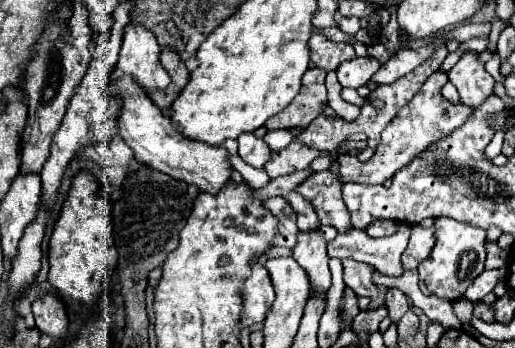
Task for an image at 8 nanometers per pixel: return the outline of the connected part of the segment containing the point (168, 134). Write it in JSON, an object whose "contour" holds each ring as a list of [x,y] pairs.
{"contour":[[[122,76],[110,82],[108,96],[120,100],[120,116],[118,116],[118,134],[132,148],[134,158],[140,164],[146,164],[154,170],[168,174],[174,180],[182,180],[186,184],[198,186],[200,192],[218,194],[222,186],[232,178],[234,168],[230,164],[230,154],[224,146],[206,146],[194,140],[184,138],[172,120],[162,114],[162,110],[148,98],[148,94],[134,86],[136,80],[130,76]]]}

